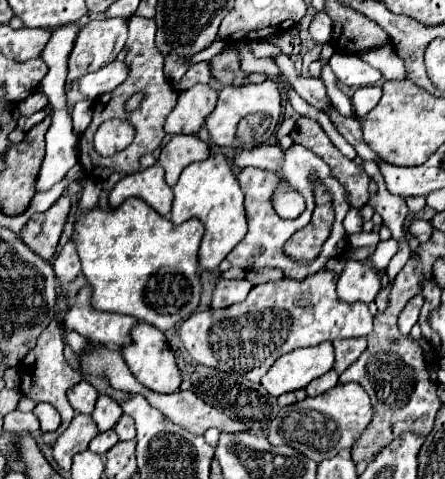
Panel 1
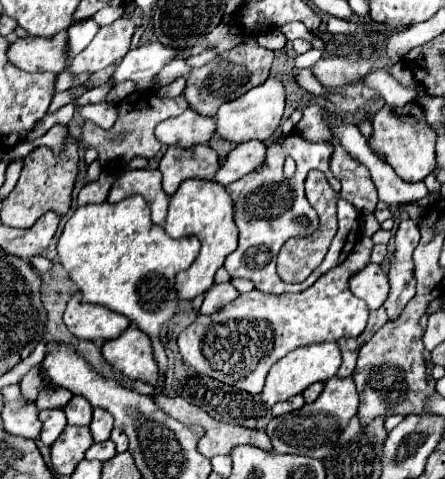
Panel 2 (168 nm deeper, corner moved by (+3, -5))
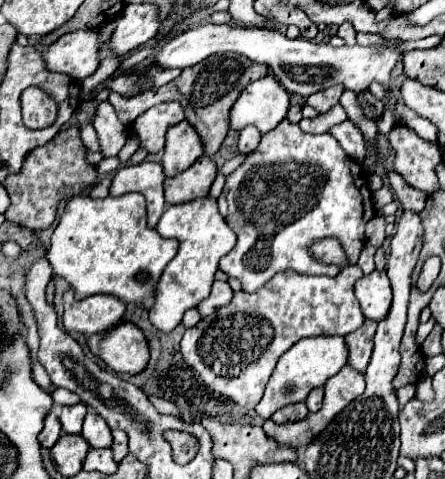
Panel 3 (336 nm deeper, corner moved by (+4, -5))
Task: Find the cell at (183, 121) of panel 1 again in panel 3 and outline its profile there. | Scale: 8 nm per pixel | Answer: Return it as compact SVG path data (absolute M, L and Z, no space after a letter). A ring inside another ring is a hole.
M186 120L172 126L166 134L166 146L162 158L166 176L170 178L188 170L188 166L192 166L192 162L196 162L196 158L200 158L202 154L204 154L202 142L196 130Z

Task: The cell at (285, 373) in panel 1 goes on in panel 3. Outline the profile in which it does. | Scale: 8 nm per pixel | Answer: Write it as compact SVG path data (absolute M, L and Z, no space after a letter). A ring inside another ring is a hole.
M312 336L312 338L304 338L304 340L296 342L278 360L278 366L276 366L274 374L270 376L270 382L264 390L264 396L254 410L262 418L270 418L276 410L280 410L288 404L304 402L306 396L310 394L310 390L322 388L328 378L332 378L346 366L346 362L348 362L348 348L346 348L346 342L342 336Z

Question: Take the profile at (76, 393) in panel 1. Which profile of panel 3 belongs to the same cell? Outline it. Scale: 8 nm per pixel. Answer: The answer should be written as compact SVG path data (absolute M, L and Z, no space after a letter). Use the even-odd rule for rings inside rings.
M82 402L74 406L62 406L62 414L60 414L62 430L66 434L80 434L84 416L86 416L86 406Z

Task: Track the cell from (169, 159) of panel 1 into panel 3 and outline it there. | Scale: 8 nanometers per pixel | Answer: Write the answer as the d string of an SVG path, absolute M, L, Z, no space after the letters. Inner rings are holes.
M200 156L188 170L164 182L164 196L168 204L184 204L196 198L208 196L208 190L216 178L216 164L212 158Z

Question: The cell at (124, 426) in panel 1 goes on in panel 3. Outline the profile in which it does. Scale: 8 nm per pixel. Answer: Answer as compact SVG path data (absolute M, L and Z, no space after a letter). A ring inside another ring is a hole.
M112 430L114 436L114 444L112 444L112 452L114 452L114 460L120 462L126 454L128 454L128 438L122 430Z

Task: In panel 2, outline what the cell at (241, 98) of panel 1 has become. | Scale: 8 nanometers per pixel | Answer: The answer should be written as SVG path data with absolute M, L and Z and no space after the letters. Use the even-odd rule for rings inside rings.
M267 78L261 86L251 88L247 94L243 94L241 98L235 98L231 102L225 102L219 106L217 110L217 134L233 144L241 144L241 142L249 142L249 140L261 140L267 142L283 116L283 108L285 108L285 90L283 84L277 78Z

